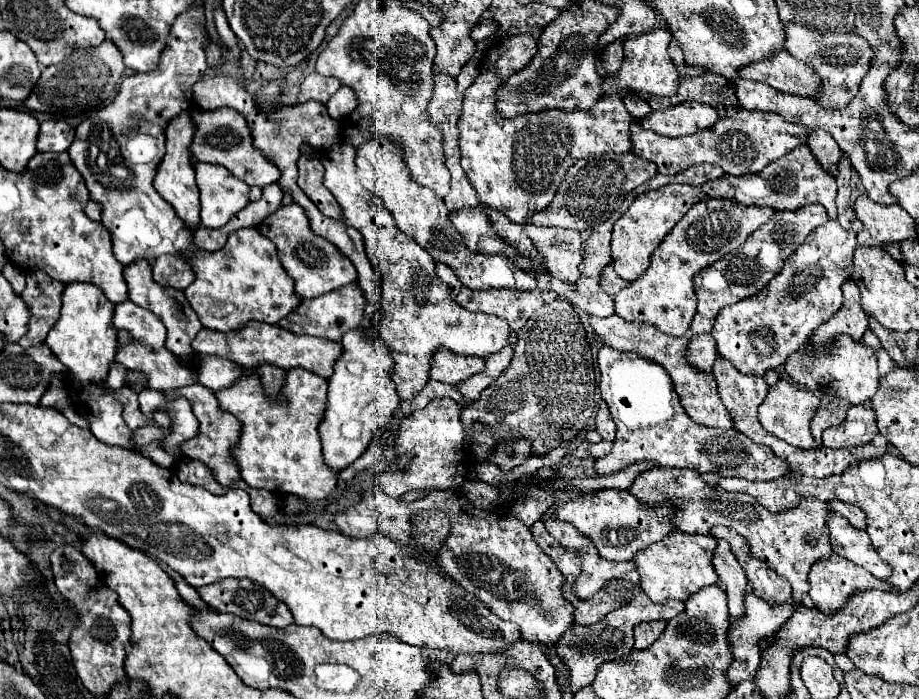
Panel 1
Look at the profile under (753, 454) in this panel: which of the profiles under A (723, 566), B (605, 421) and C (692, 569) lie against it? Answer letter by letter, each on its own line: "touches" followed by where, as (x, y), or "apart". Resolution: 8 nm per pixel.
A: apart
B: touches (611, 418)
C: apart

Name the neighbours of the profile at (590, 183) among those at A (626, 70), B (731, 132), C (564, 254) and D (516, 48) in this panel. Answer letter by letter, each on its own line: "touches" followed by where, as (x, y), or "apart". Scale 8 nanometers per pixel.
A: apart
B: touches (647, 160)
C: touches (554, 226)
D: touches (567, 171)

